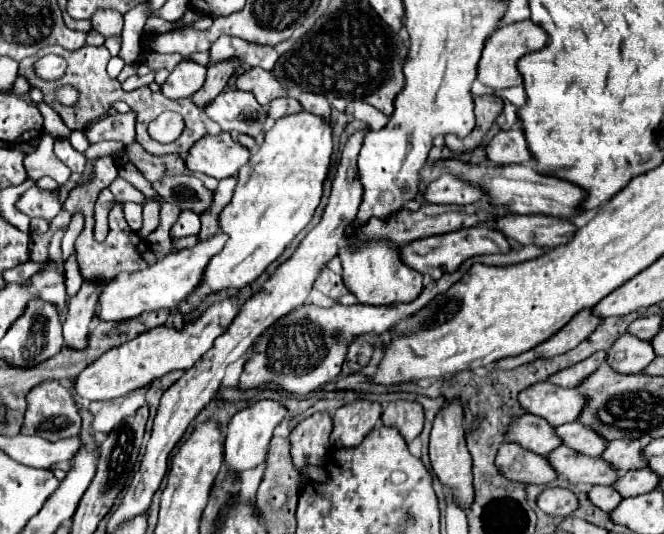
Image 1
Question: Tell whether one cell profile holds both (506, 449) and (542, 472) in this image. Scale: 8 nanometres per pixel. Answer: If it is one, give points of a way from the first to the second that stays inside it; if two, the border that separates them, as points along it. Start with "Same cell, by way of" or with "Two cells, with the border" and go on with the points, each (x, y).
Same cell, by way of (520, 459)

